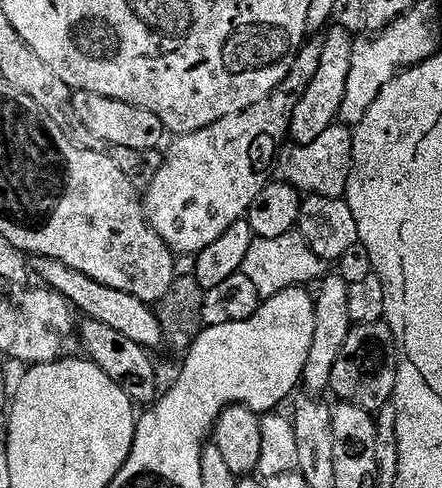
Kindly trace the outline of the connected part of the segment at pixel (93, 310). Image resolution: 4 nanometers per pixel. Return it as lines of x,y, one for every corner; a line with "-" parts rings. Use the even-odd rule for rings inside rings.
39,257
33,262
32,269
38,272
43,286
53,289
65,301
69,301
75,310
86,312
91,321
104,323
104,327
112,327
112,331
120,331
132,343
140,343
143,349
154,351
157,345
163,344
157,312
147,302
136,299
136,295
128,295
128,291
116,291
116,287
104,287
104,283
96,283
96,279
88,279
80,271
72,271
64,263
54,261
50,257

